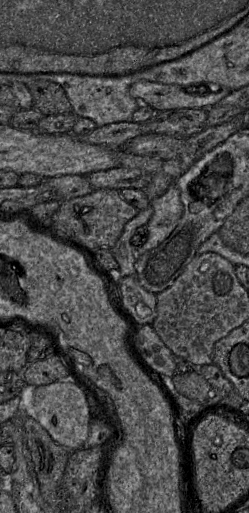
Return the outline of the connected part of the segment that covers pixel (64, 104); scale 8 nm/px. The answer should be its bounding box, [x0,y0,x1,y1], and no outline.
[26,81,71,116]

